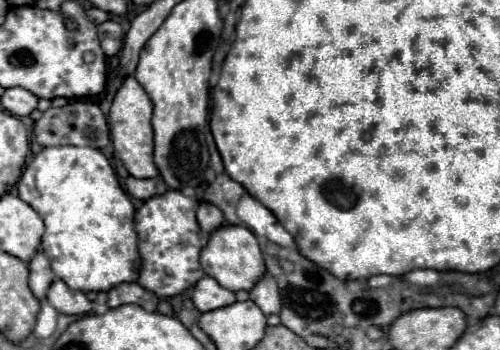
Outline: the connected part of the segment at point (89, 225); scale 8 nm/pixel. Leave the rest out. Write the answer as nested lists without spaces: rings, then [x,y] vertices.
[[[44,147],[24,169],[20,181],[18,181],[18,197],[22,201],[26,201],[44,221],[46,225],[46,233],[42,235],[42,251],[44,255],[50,259],[52,271],[58,279],[62,279],[70,289],[78,289],[78,291],[110,291],[112,287],[126,283],[126,281],[136,281],[138,279],[138,271],[140,271],[140,255],[138,255],[138,235],[134,231],[134,205],[128,199],[128,195],[124,193],[124,189],[118,183],[118,177],[114,173],[114,169],[110,167],[110,161],[98,151],[98,149],[80,149],[80,147]]]

